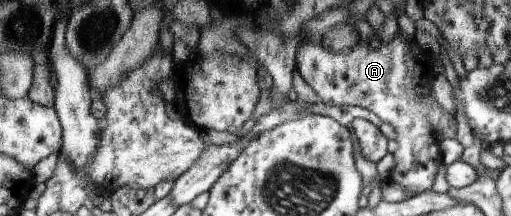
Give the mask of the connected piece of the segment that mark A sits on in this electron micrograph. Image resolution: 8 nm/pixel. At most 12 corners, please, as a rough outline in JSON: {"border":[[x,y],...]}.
{"border":[[307,40],[296,69],[330,107],[367,108],[394,128],[390,182],[431,190],[444,163],[416,46]]}

